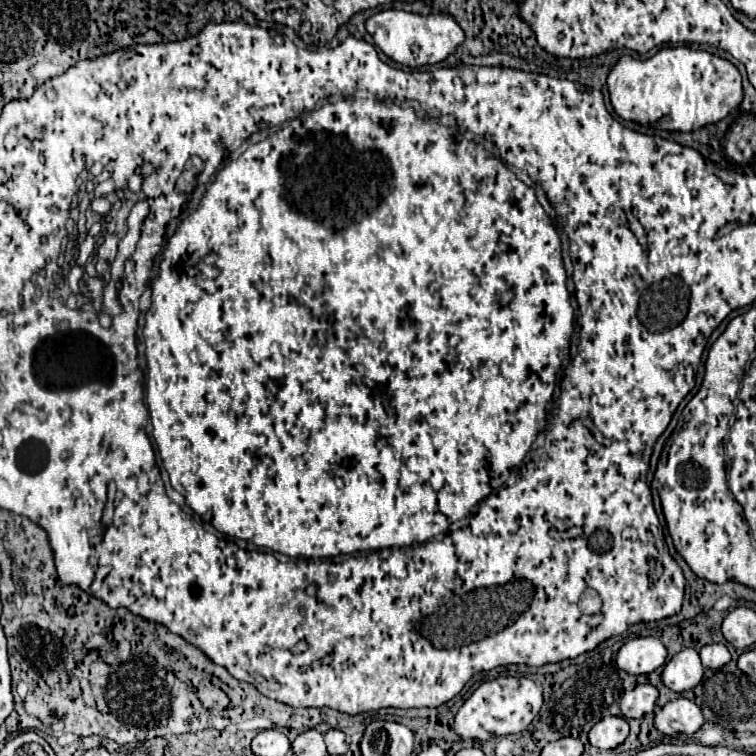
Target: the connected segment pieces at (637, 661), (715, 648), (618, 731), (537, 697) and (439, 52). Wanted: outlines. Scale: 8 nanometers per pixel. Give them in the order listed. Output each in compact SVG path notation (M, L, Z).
M636 637L626 641L618 655L616 665L628 675L652 673L666 663L666 647L658 637Z
M720 643L704 645L698 653L702 659L702 665L708 669L720 669L730 661L730 651L726 649L726 645L720 645Z
M604 717L588 731L588 741L596 749L616 749L626 737L628 723L624 717Z
M498 677L494 681L486 681L458 709L454 717L454 731L462 739L474 741L486 741L490 735L522 733L538 715L542 701L540 687L526 677Z
M378 11L366 21L366 29L372 35L374 43L388 55L392 61L406 65L406 67L422 67L422 65L436 65L452 55L464 43L464 31L460 25L446 13L422 17L416 13L406 11Z

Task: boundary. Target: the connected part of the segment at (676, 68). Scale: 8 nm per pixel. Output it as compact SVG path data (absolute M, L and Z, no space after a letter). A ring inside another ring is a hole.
M664 47L646 61L638 61L628 55L622 57L608 75L608 91L614 111L624 121L634 121L658 131L696 131L704 125L724 119L742 103L742 79L738 69L722 57L710 55L706 51L692 51L690 47Z

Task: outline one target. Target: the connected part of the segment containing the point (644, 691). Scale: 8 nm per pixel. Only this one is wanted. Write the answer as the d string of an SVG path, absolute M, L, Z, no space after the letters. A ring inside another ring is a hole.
M636 685L632 691L624 693L624 697L620 699L620 711L624 717L632 717L632 719L640 719L646 713L654 711L656 707L656 699L658 699L658 689L652 685Z

